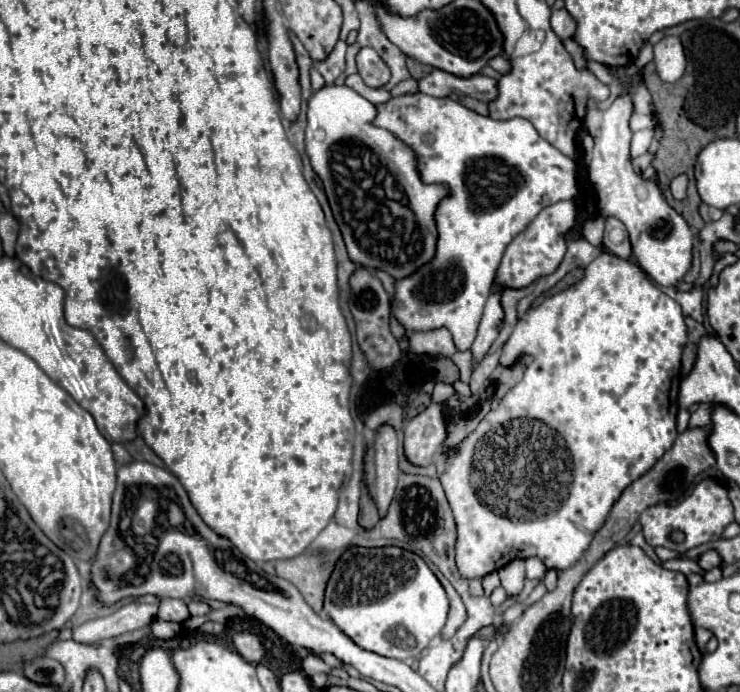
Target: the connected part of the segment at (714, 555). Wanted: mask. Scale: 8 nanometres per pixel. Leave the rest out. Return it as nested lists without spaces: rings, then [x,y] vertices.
[[[708,550],[698,558],[697,562],[703,570],[709,571],[720,565],[721,558],[715,550]]]

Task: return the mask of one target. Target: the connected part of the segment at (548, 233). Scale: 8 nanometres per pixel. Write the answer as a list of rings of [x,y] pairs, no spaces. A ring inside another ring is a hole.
[[[559,201],[555,205],[545,207],[525,227],[525,231],[521,231],[509,243],[509,247],[505,249],[503,261],[501,261],[499,271],[497,271],[497,281],[501,283],[501,287],[503,285],[505,287],[525,287],[533,279],[553,273],[559,267],[559,263],[561,263],[561,259],[563,259],[563,255],[567,251],[563,235],[573,227],[573,223],[575,223],[575,203],[573,201]]]

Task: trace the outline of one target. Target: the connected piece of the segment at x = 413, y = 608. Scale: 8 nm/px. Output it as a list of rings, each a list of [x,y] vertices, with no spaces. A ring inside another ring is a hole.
[[[351,547],[339,559],[325,591],[325,613],[359,647],[383,657],[417,657],[443,629],[449,611],[445,589],[427,563],[405,549]]]

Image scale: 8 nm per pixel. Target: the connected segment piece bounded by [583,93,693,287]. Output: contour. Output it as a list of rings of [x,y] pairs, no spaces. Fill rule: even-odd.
[[[625,93],[623,97],[617,97],[607,111],[591,111],[587,107],[583,125],[595,141],[587,171],[589,171],[591,183],[595,183],[601,215],[617,217],[619,221],[625,223],[631,237],[633,255],[639,259],[641,269],[645,269],[655,283],[663,287],[673,287],[691,269],[693,233],[687,221],[667,205],[667,201],[661,195],[661,189],[655,183],[645,181],[641,175],[633,171],[631,157],[629,157],[631,113],[633,113],[633,103],[629,93]]]

